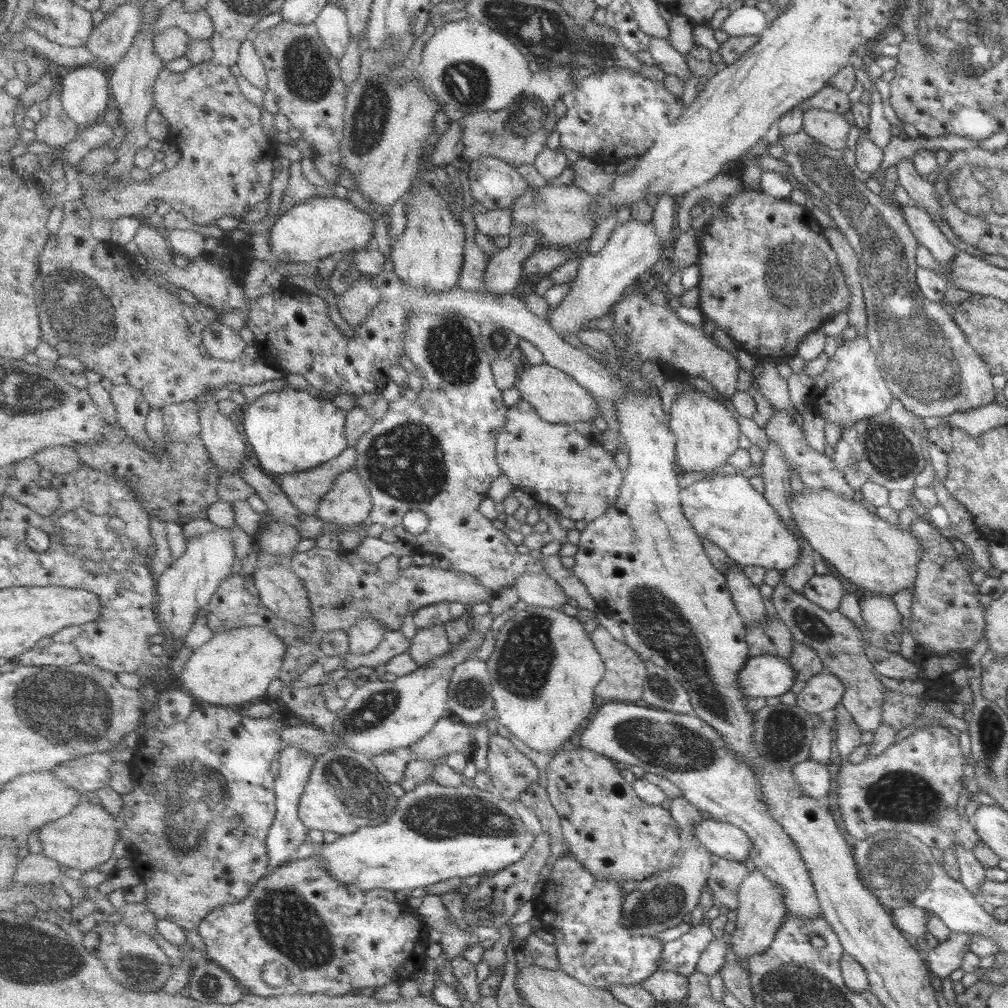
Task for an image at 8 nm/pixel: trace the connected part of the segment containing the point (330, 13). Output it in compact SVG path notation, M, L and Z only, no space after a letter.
M328 3L321 12L320 18L315 22L330 50L330 54L338 62L341 62L350 48L352 42L351 26L349 16L342 5Z

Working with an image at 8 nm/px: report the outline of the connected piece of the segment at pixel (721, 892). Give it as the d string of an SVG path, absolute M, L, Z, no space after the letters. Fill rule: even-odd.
M711 854L711 869L707 884L716 904L726 906L730 911L736 911L738 908L737 892L740 883L749 871L743 862Z

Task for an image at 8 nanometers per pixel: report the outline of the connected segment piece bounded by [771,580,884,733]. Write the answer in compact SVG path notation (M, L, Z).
M782 580L776 584L771 600L777 616L793 634L793 640L813 648L826 671L842 681L845 691L841 703L852 715L861 733L876 730L882 723L883 685L873 671L872 664L868 662L866 651L863 652L863 636L857 624L840 614L838 610L822 610L802 594L796 594L794 590L786 588Z

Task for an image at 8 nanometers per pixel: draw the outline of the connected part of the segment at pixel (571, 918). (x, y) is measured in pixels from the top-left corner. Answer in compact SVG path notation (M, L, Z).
M570 851L565 857L551 861L553 871L547 874L547 880L541 891L537 891L532 900L536 916L543 920L545 930L556 938L559 948L561 968L584 984L610 989L618 984L626 986L640 985L661 970L661 958L665 946L655 935L636 935L623 921L625 902L628 894L618 881L607 881L595 875L575 854Z

